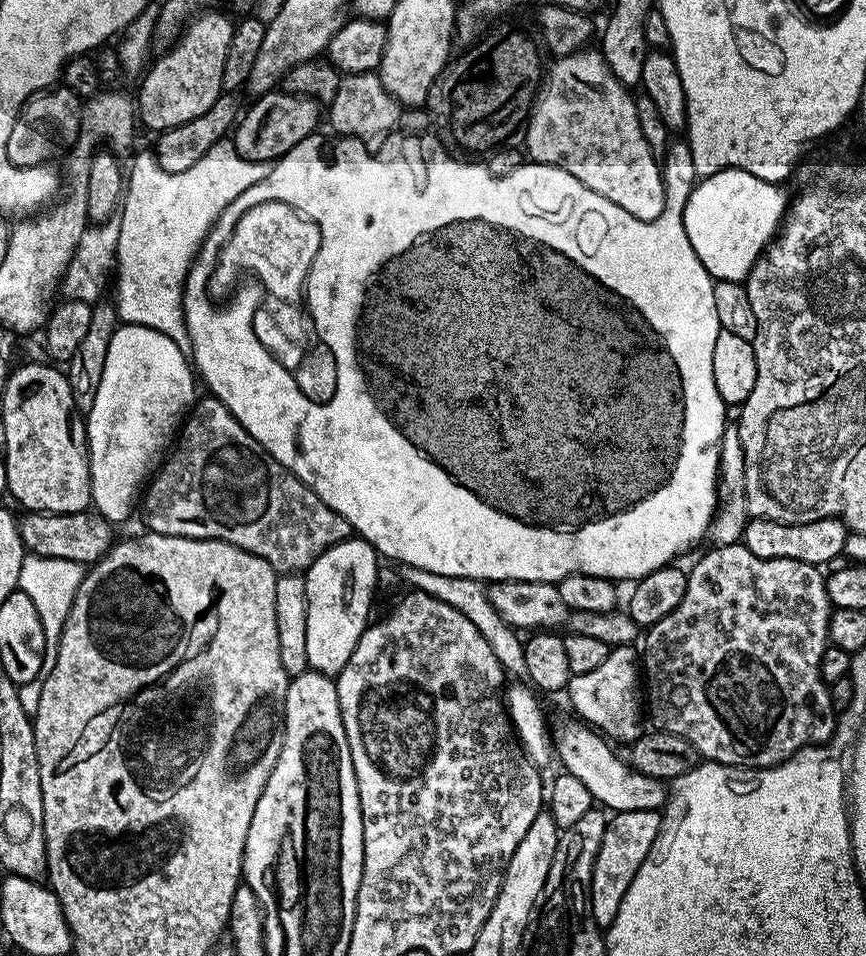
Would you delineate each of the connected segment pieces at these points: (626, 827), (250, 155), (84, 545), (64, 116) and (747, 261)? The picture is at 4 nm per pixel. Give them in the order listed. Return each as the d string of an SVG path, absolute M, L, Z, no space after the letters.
M626 810L615 813L609 819L594 862L592 886L588 893L592 917L601 930L606 930L614 918L618 918L618 906L622 906L622 898L626 898L626 890L630 890L634 874L638 874L642 862L646 862L646 854L650 854L654 838L658 838L661 819L661 813L657 810Z
M273 90L267 92L265 96L255 97L251 101L253 104L247 105L246 111L241 115L234 129L234 143L238 154L247 160L254 162L275 162L281 156L285 156L290 150L294 150L294 146L298 146L298 142L302 142L302 138L313 135L317 131L316 128L322 124L322 105L317 100L311 100L305 96L295 96L289 92Z
M95 510L71 512L70 514L25 511L23 515L24 517L21 515L18 520L20 537L25 549L33 556L69 560L70 562L91 566L96 561L103 560L114 543L114 537L112 537L113 525L109 524Z
M53 86L37 92L26 101L18 123L12 129L8 143L9 160L21 168L51 161L51 156L59 150L60 144L71 146L78 138L83 126L84 107L81 96L67 86Z
M723 168L697 179L682 215L682 230L713 281L747 281L756 259L779 233L788 210L790 196L782 189L741 168Z

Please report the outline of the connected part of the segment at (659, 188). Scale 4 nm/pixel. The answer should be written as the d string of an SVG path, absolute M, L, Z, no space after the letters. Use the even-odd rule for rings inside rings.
M556 58L549 68L547 65L536 102L526 121L528 133L522 136L527 159L534 164L558 166L574 174L582 186L590 186L594 194L602 194L602 198L610 198L614 206L622 206L626 214L655 221L663 215L663 174L658 157L646 142L646 134L642 134L642 126L638 126L638 110L633 93L628 93L631 91L625 84L614 78L603 58L580 59L584 58Z

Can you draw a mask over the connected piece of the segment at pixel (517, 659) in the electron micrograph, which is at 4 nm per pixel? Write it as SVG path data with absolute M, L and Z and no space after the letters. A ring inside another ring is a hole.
M405 567L403 572L415 591L430 594L434 598L438 598L438 602L446 602L450 606L454 606L454 610L458 610L458 614L466 614L466 618L470 618L470 622L474 622L474 626L478 626L478 634L482 634L482 638L486 638L486 642L490 642L490 650L494 650L494 658L498 658L498 662L504 667L504 671L509 677L524 676L526 654L521 633L517 629L511 628L502 618L502 614L498 614L498 610L494 610L488 597L487 587L481 581L471 580L465 576L434 574L421 568Z

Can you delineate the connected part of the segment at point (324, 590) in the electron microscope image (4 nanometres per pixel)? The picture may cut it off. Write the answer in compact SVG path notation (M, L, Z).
M349 538L330 546L330 550L326 550L326 554L319 556L303 573L306 582L306 662L311 671L335 678L346 662L350 662L350 654L354 654L358 638L362 638L370 623L368 615L372 612L372 595L376 592L376 579L380 576L376 560L378 553L368 541Z

